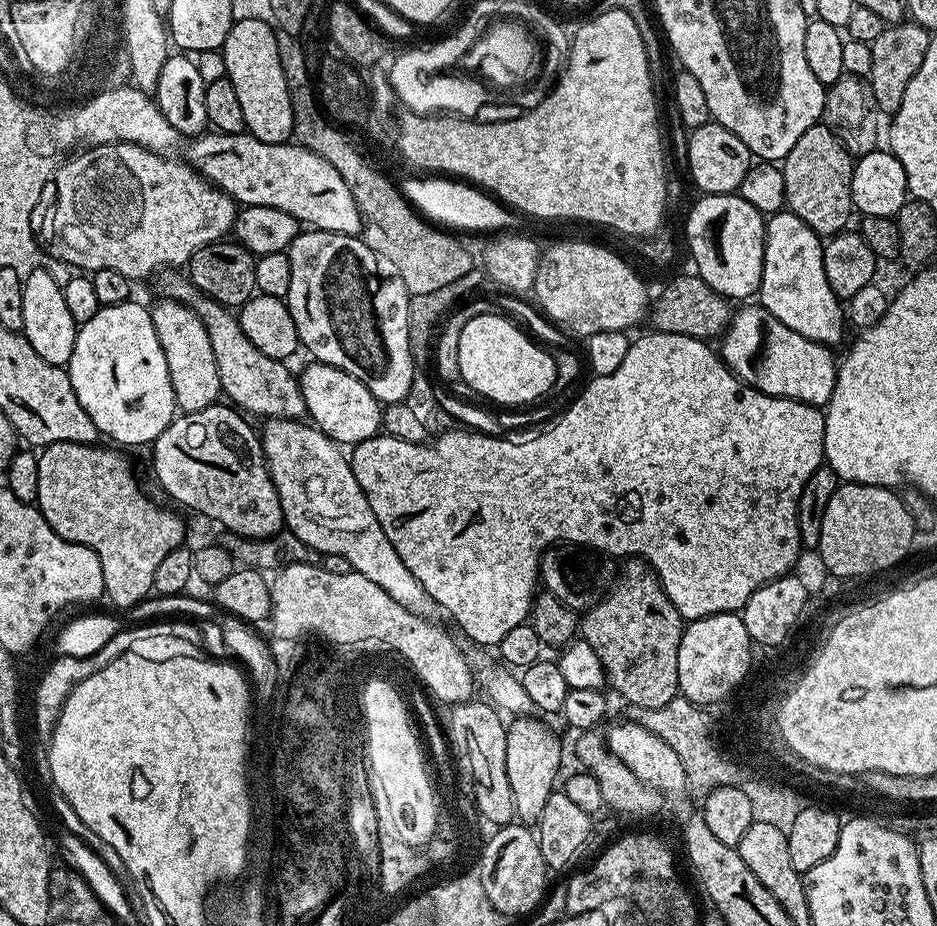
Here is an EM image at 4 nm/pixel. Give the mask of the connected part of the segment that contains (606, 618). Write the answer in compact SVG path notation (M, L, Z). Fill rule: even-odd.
M628 558L623 561L624 569L616 580L616 585L608 593L601 595L591 608L583 613L579 621L582 639L594 646L598 662L604 667L605 681L625 700L625 705L644 708L666 706L678 696L678 642L684 633L686 621L678 614L674 602L660 585L660 577L652 571L643 559Z

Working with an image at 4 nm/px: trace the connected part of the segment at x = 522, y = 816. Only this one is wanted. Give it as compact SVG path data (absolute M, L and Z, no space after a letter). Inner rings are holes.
M517 716L507 725L506 778L510 778L510 794L514 794L515 819L520 822L539 821L546 798L557 787L556 775L560 772L560 740L536 719L540 718Z

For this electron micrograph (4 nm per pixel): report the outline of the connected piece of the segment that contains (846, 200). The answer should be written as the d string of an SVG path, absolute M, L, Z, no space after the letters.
M818 122L794 142L794 150L782 161L786 178L787 211L798 214L810 230L822 238L839 236L849 227L848 219L854 216L852 202L852 165L854 157L824 122Z

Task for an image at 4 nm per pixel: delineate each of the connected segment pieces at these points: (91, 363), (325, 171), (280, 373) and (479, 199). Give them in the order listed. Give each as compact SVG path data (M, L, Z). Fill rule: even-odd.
M135 302L101 306L90 321L77 327L74 354L70 354L66 367L74 394L78 394L78 402L82 402L82 410L90 414L101 437L109 436L117 440L112 441L117 445L151 445L177 415L174 388L170 386L170 370L166 370L166 354L162 354L158 334L154 334L152 313L147 307L143 308Z
M205 134L187 141L183 159L191 164L209 184L233 198L237 205L274 206L286 210L301 225L321 232L360 236L361 215L354 196L334 166L297 142L271 144L241 134Z
M172 276L165 282L163 295L167 299L180 301L187 308L193 308L206 326L206 334L210 334L210 346L214 349L214 362L218 366L221 393L225 397L229 396L227 399L237 409L245 413L253 412L259 418L301 419L305 415L304 399L297 377L294 372L292 376L291 370L287 368L289 365L262 354L262 350L258 350L254 342L242 334L242 326L235 311L199 292L191 280L180 276Z
M446 176L422 178L408 178L403 183L401 182L400 189L410 204L427 219L451 229L460 228L474 232L486 232L488 230L502 232L515 229L512 227L517 224L519 217L487 191Z

